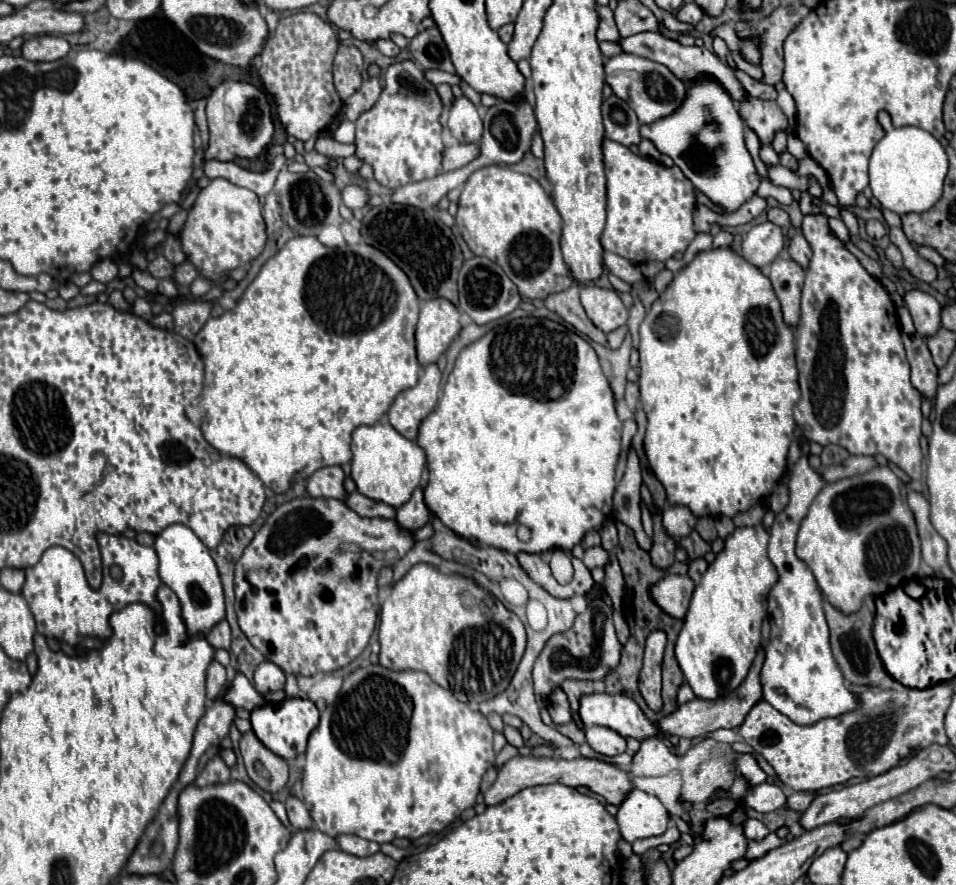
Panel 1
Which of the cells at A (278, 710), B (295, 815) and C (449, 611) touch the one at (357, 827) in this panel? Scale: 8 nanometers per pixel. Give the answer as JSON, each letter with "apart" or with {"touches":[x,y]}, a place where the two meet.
{"A":{"touches":[306,746]},"B":{"touches":[308,810]},"C":{"touches":[429,677]}}

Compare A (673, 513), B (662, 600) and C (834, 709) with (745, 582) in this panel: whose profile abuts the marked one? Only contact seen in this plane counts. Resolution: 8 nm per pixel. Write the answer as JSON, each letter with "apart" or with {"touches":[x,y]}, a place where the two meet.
{"A":"apart","B":{"touches":[689,602]},"C":{"touches":[775,569]}}

